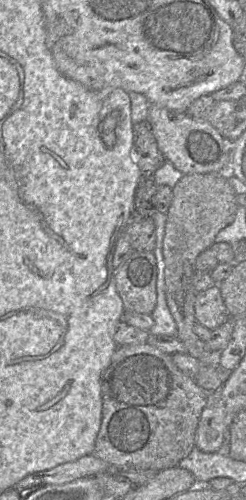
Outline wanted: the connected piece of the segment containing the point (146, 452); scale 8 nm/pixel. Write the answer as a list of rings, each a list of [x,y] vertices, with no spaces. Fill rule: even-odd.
[[[147,343],[118,346],[112,355],[109,366],[101,375],[100,387],[102,397],[102,420],[96,437],[95,447],[91,455],[111,464],[120,471],[139,471],[147,469],[161,471],[178,466],[179,462],[194,449],[197,427],[201,413],[207,403],[208,392],[199,387],[193,379],[184,375],[173,363],[171,355]]]

